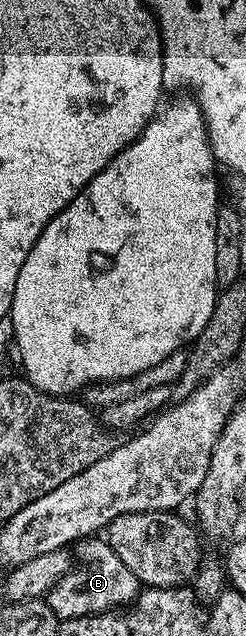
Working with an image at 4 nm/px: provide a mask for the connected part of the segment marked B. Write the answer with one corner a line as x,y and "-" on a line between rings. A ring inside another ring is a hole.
86,537
76,544
75,550
81,564
64,575
47,596
49,608
58,620
78,619
84,615
102,615
105,611
124,608
132,604
139,594
139,582
127,569
109,544
101,537

